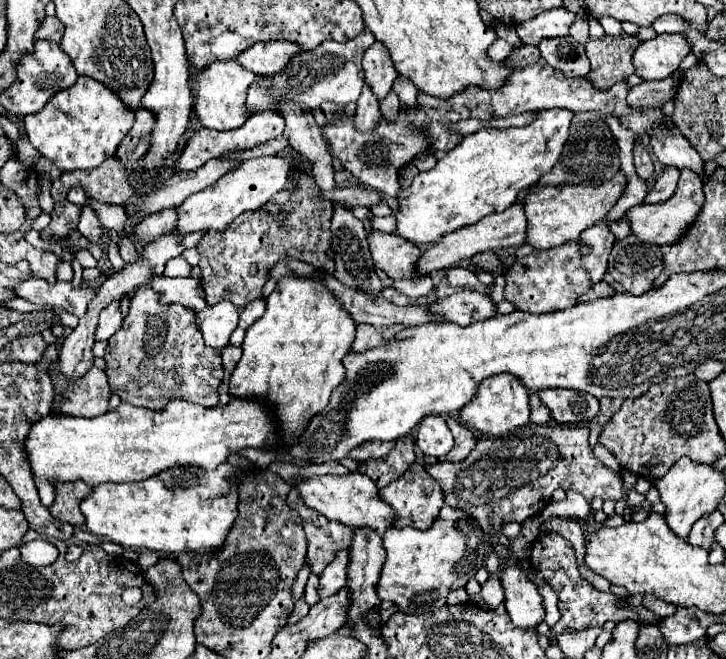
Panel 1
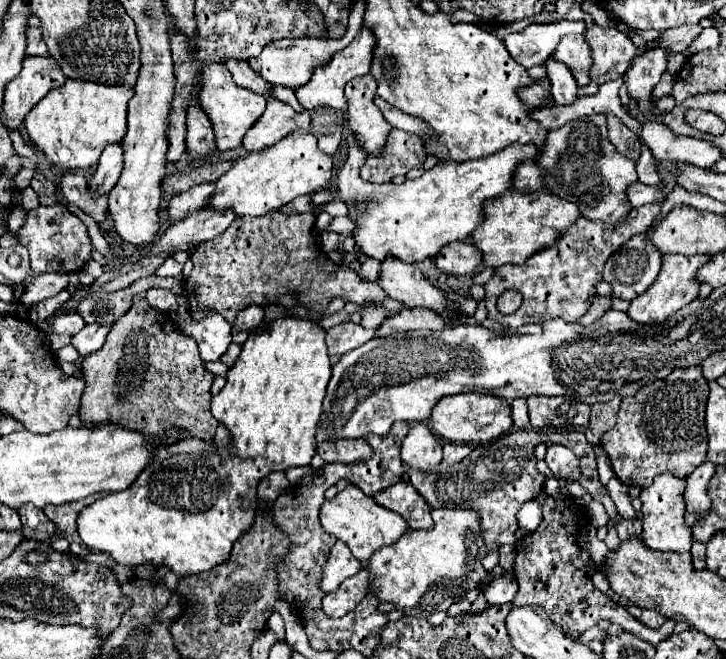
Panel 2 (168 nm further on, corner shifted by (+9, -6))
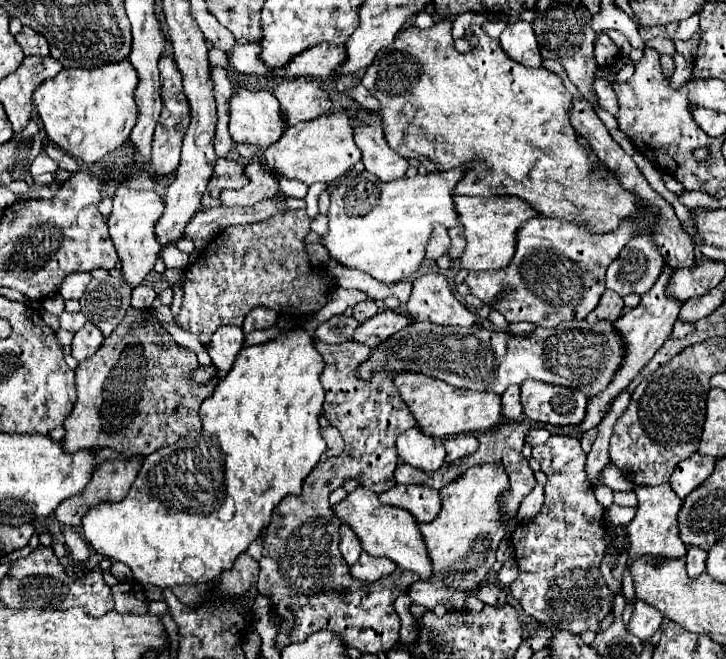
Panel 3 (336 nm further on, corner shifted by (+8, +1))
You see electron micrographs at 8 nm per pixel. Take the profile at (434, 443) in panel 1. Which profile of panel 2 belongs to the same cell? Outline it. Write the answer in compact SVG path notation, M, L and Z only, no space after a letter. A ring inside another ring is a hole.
M424 423L414 425L400 443L402 461L420 471L432 471L442 461L442 447Z

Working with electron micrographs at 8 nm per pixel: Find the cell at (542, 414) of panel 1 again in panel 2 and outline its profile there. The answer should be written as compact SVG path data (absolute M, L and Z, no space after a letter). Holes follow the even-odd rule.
M514 399L510 403L512 407L512 423L518 429L528 427L528 407L526 407L526 399Z

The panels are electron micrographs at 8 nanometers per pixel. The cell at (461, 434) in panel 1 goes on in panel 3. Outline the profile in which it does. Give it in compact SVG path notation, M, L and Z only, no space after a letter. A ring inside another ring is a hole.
M463 434L463 436L453 436L453 438L447 438L445 442L445 450L447 450L447 456L445 456L445 464L453 464L457 460L461 460L463 456L469 456L477 450L479 442L473 434Z

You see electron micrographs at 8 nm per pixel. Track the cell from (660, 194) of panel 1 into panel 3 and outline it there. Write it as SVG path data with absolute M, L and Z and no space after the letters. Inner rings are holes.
M531 218L523 228L519 230L519 248L515 250L515 256L507 268L501 268L499 272L471 272L465 280L471 294L481 298L485 304L493 304L495 310L499 310L507 322L531 322L535 326L557 326L565 320L583 320L597 304L601 294L605 292L605 270L615 260L615 256L621 252L621 248L635 236L639 224L633 218L627 218L617 226L613 232L593 234L585 224L577 224L571 220L557 220L557 218ZM513 286L515 290L507 296L497 300L501 288Z

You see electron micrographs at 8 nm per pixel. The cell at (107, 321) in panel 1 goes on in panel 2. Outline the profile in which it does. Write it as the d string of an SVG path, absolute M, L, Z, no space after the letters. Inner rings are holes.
M98 323L86 325L80 333L76 333L72 337L72 347L80 353L80 357L86 357L86 355L98 351L104 345L106 335L108 335L108 329L106 327L98 325Z

